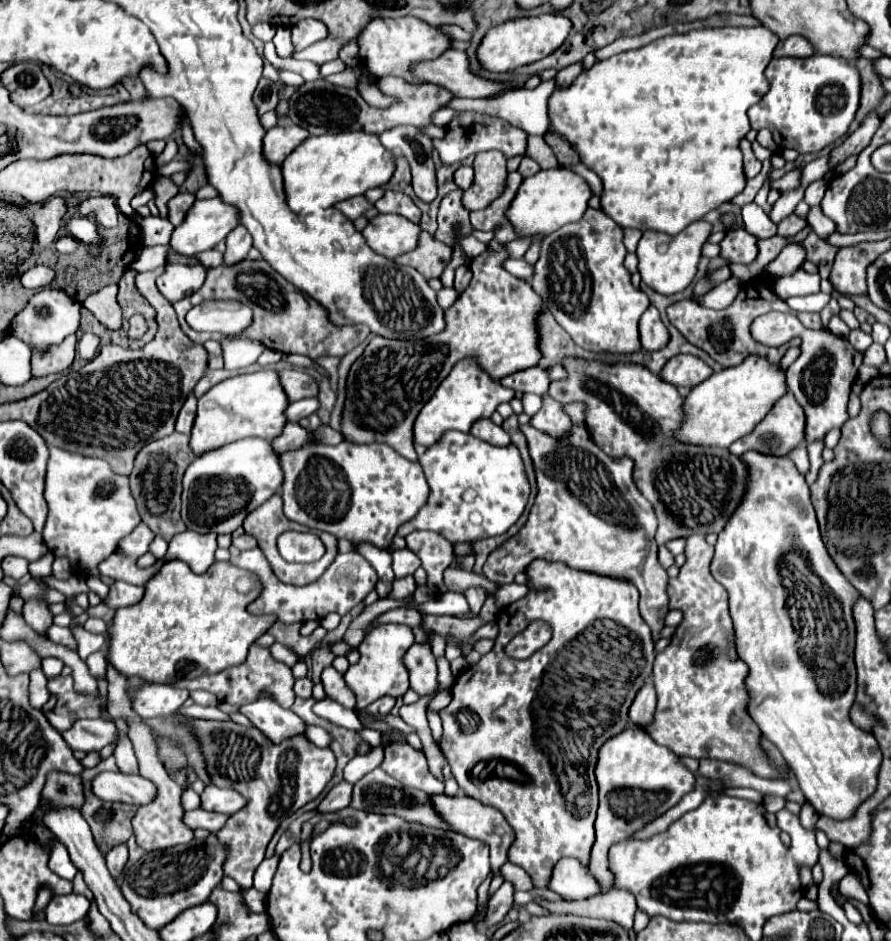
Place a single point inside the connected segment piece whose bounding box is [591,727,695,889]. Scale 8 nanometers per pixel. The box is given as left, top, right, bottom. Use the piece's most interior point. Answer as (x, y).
(638, 780)

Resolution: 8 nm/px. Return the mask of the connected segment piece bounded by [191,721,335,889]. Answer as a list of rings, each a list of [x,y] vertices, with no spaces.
[[[191,721],[199,737],[203,755],[209,763],[209,775],[215,785],[231,785],[239,789],[249,803],[235,813],[231,821],[217,833],[229,849],[225,875],[233,877],[241,889],[253,887],[253,873],[265,857],[267,843],[277,831],[281,819],[301,809],[321,795],[335,771],[335,755],[331,749],[315,747],[305,737],[293,737],[281,745],[271,745],[255,727],[241,727],[233,721]]]

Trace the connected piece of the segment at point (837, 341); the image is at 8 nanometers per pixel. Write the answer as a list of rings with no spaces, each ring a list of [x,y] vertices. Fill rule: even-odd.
[[[821,327],[817,331],[805,329],[801,345],[801,359],[797,359],[786,371],[786,383],[793,395],[799,395],[799,405],[807,415],[805,439],[807,443],[815,439],[823,439],[827,431],[841,427],[847,415],[847,403],[851,395],[851,385],[857,377],[857,371],[863,363],[863,353],[857,351],[847,339],[833,335],[829,329]]]

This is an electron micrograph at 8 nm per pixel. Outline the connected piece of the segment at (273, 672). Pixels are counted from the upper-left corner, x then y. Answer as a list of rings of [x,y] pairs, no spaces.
[[[253,645],[249,649],[249,655],[247,659],[241,663],[241,665],[235,665],[235,667],[229,667],[217,675],[201,675],[199,679],[193,679],[193,681],[179,681],[175,683],[175,687],[183,687],[183,689],[203,689],[203,691],[209,691],[213,693],[219,701],[225,701],[225,703],[231,703],[231,705],[245,705],[245,703],[253,703],[261,693],[269,693],[283,709],[289,709],[295,701],[295,693],[293,693],[293,675],[291,675],[291,669],[273,659],[269,649],[267,647],[261,647],[261,645]]]

